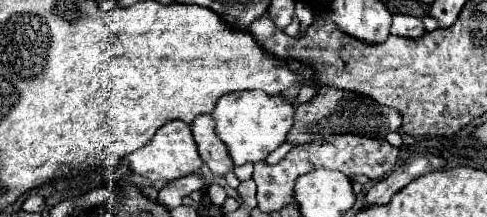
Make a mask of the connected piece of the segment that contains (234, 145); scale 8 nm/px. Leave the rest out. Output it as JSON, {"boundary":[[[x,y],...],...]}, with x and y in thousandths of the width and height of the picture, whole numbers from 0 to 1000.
{"boundary":[[[538,419],[468,429],[444,475],[435,539],[444,558],[444,613],[464,659],[476,742],[485,760],[530,751],[587,650],[604,567],[604,484],[587,475],[579,438],[550,438]]]}

